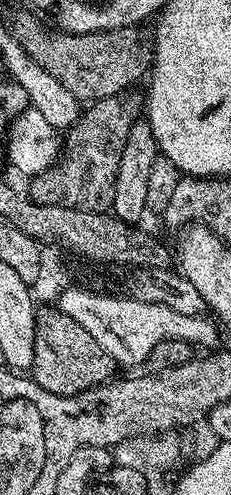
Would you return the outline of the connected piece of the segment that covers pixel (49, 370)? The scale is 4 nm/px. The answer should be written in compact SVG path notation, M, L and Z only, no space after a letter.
M58 308L40 309L35 316L35 347L33 348L33 377L37 385L57 396L73 396L104 382L112 381L117 374L117 365L109 354L97 344L97 340L85 331L72 316L67 316Z

